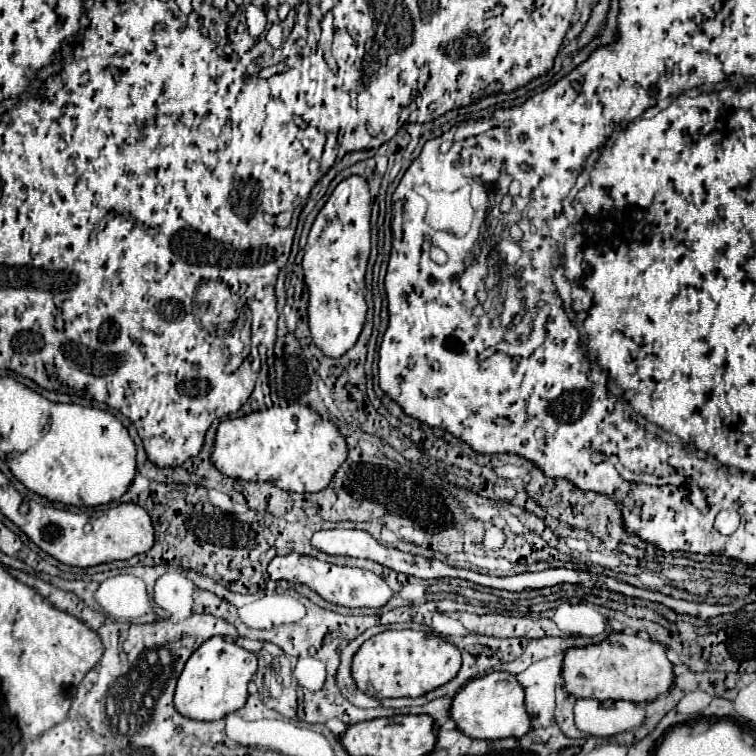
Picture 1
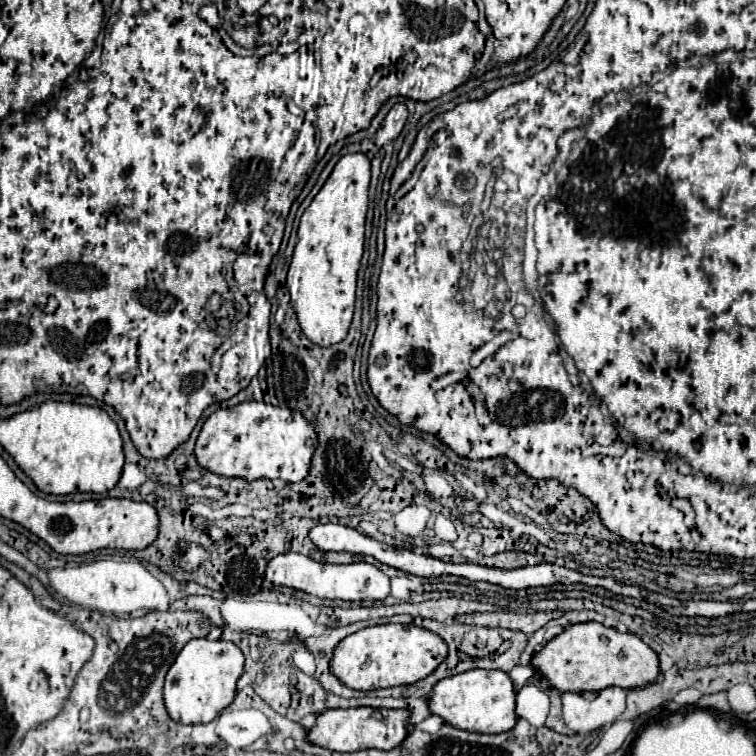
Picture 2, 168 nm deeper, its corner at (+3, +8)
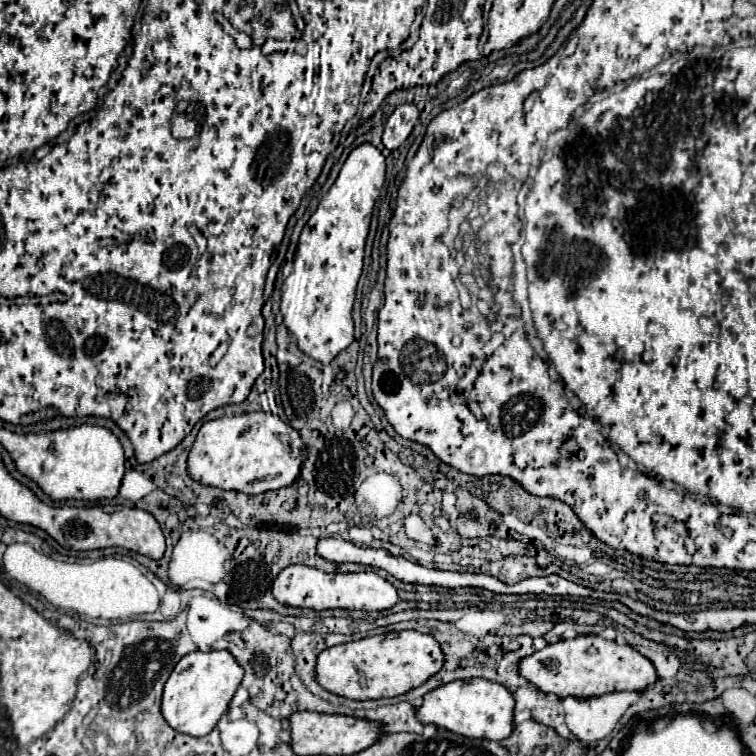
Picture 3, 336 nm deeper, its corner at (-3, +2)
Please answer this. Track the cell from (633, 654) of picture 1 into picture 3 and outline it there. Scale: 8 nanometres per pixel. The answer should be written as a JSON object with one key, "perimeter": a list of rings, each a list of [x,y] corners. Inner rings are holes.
{"perimeter":[[[578,635],[568,641],[546,645],[542,651],[536,651],[520,661],[520,675],[540,691],[554,693],[560,699],[570,695],[598,697],[614,691],[644,691],[658,679],[652,661],[640,651],[598,635]]]}

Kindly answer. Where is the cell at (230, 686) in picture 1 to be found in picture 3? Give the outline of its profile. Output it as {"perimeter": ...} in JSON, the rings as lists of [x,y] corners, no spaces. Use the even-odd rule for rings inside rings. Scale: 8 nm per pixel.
{"perimeter":[[[194,651],[184,655],[174,671],[170,673],[164,695],[162,695],[162,715],[172,729],[178,733],[202,737],[208,735],[226,713],[228,703],[232,701],[240,681],[244,677],[244,669],[236,663],[230,651]]]}

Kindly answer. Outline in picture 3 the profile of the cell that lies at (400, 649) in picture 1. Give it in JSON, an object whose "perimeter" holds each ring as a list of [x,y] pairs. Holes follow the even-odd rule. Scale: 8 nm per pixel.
{"perimeter":[[[390,631],[324,649],[318,655],[316,679],[336,695],[364,701],[404,695],[426,683],[440,667],[444,667],[444,653],[432,635],[420,631]]]}

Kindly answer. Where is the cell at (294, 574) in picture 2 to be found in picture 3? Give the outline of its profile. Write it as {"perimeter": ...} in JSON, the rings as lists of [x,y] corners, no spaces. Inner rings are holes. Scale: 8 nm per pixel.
{"perimeter":[[[288,565],[282,569],[272,585],[276,601],[292,607],[308,609],[360,609],[360,611],[384,611],[398,603],[398,593],[392,583],[382,579],[374,571],[362,573],[324,573],[308,565]]]}

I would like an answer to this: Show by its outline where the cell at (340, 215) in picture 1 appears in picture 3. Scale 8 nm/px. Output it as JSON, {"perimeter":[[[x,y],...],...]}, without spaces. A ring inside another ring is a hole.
{"perimeter":[[[364,143],[356,147],[348,155],[336,183],[322,197],[318,209],[314,211],[314,215],[308,219],[308,223],[302,229],[296,259],[294,259],[294,269],[282,285],[280,311],[284,315],[284,325],[288,327],[292,337],[296,337],[298,347],[316,361],[330,363],[340,351],[344,351],[354,341],[352,307],[354,307],[354,297],[356,297],[356,285],[362,273],[362,265],[364,265],[364,243],[366,243],[374,203],[384,185],[384,173],[386,173],[384,155],[374,145]]]}

